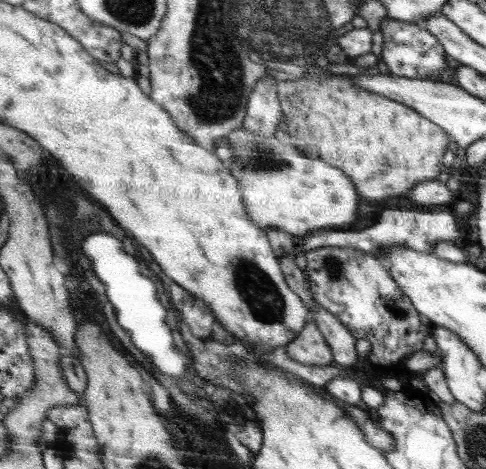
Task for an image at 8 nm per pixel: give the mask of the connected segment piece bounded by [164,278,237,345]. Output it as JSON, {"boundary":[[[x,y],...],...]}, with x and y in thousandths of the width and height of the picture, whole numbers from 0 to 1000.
{"boundary":[[[337,593],[337,597],[342,597],[342,606],[350,606],[350,614],[358,623],[354,627],[356,648],[403,721],[447,725],[467,736],[488,729],[488,721],[459,693],[424,640],[395,629],[379,616],[379,610],[350,593]]]}

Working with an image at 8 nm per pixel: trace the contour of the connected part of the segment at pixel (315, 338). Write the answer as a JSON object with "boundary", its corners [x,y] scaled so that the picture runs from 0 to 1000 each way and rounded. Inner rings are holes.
{"boundary":[[[634,682],[613,721],[588,740],[593,759],[619,776],[671,780],[687,774],[687,753],[646,682]]]}

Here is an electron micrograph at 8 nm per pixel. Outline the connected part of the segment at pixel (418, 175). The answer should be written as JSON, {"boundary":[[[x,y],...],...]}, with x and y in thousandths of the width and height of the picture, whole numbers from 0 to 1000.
{"boundary":[[[685,160],[671,171],[626,171],[597,166],[572,171],[572,213],[582,243],[586,292],[597,307],[628,333],[671,343],[689,358],[704,360],[730,388],[751,433],[788,437],[798,422],[833,418],[868,386],[893,386],[905,371],[905,341],[926,307],[922,281],[895,258],[856,239],[842,224],[807,213],[805,207],[735,188],[712,160]]]}

